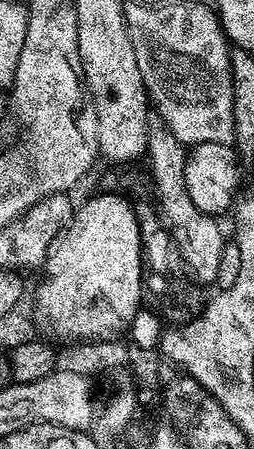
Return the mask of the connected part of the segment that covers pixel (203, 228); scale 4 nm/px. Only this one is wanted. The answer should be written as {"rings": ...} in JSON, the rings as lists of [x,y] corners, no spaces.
{"rings":[[[155,111],[149,114],[149,134],[145,144],[147,154],[147,170],[153,177],[158,191],[158,207],[161,220],[169,230],[172,248],[181,256],[181,261],[193,272],[197,281],[216,282],[219,271],[219,255],[225,250],[227,238],[221,234],[217,226],[218,218],[208,213],[201,213],[195,203],[191,203],[191,195],[187,195],[187,147],[166,127],[165,121]]]}

